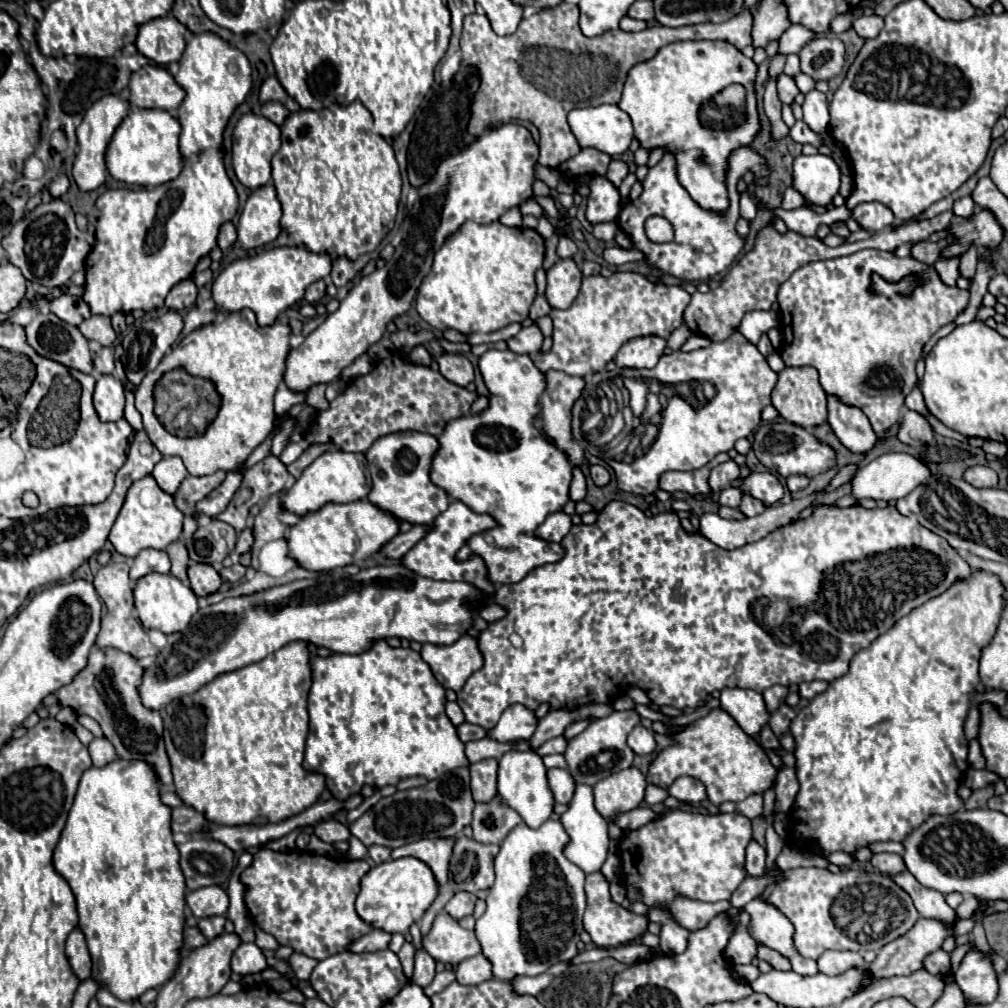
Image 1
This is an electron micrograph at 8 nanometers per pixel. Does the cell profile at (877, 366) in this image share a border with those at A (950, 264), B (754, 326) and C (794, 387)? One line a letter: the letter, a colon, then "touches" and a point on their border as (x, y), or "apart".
A: touches (941, 278)
B: touches (778, 316)
C: touches (815, 370)

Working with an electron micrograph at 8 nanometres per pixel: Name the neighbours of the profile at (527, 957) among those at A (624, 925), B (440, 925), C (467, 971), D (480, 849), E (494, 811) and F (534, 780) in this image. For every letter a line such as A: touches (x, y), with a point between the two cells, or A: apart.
A: touches (584, 911)
B: touches (477, 940)
C: touches (490, 961)
D: touches (493, 867)
E: touches (509, 832)
F: touches (531, 825)

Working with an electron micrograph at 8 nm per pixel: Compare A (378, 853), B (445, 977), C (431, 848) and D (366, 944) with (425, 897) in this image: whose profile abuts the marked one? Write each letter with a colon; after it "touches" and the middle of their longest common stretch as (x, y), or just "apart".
A: touches (381, 863)
B: apart
C: touches (424, 863)
D: touches (382, 931)

